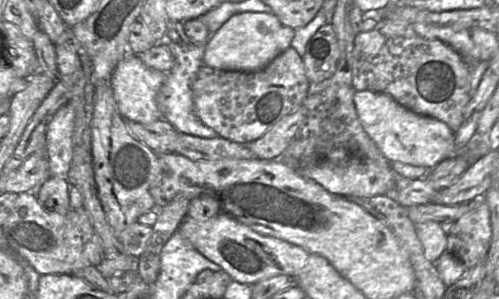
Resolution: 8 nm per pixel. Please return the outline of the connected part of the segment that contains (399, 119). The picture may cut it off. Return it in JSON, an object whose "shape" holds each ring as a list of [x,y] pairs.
{"shape":[[[355,91],[353,99],[365,132],[390,163],[401,162],[432,169],[445,159],[456,155],[454,132],[445,123],[415,114],[385,93]]]}

